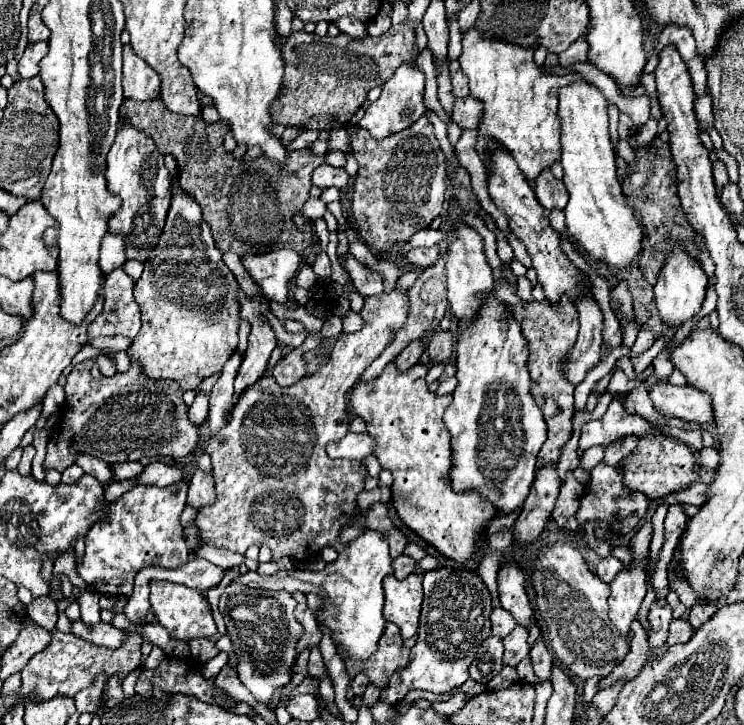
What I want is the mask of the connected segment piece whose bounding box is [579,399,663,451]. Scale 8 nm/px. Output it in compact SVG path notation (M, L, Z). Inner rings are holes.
M611 401L607 413L591 423L585 423L581 429L579 449L585 451L593 445L609 445L615 439L625 435L651 435L653 431L661 431L663 425L653 423L639 415L625 415L619 401Z

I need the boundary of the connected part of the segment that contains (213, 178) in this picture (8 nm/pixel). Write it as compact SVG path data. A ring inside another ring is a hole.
M161 97L147 101L125 99L121 105L121 119L139 133L147 133L155 141L159 153L171 153L177 159L181 185L197 197L203 217L211 225L217 247L223 253L233 251L237 255L245 255L279 247L301 253L313 241L309 231L311 221L305 225L305 231L297 231L291 217L301 211L303 203L309 199L311 173L323 163L323 155L311 157L309 149L301 149L289 151L287 165L283 167L265 161L265 157L257 157L253 163L245 165L233 159L231 153L225 153L223 137L227 133L227 125L223 121L205 123L201 115L187 117L173 113L165 107Z

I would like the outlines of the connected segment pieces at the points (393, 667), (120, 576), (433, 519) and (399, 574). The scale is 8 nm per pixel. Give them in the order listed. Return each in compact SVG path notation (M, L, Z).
M385 623L385 631L379 639L379 649L367 659L361 673L369 677L369 683L385 689L389 677L409 663L409 649L403 645L403 637L395 623Z
M177 481L167 487L135 485L123 493L109 511L109 521L93 525L85 537L85 557L77 565L85 583L103 595L131 595L133 579L137 571L147 565L159 565L167 569L181 567L189 561L189 549L185 543L179 517L185 509L187 481Z
M391 361L379 377L373 381L357 381L353 389L349 391L351 409L365 421L367 433L371 433L377 439L377 459L383 469L389 469L393 473L393 507L397 515L403 519L403 523L413 529L417 535L421 535L425 541L429 541L435 549L439 549L441 555L455 559L457 563L465 563L473 557L477 551L475 541L481 537L481 531L487 527L495 513L495 505L481 499L473 491L455 493L449 487L449 469L451 469L451 441L449 433L445 437L445 425L443 425L443 411L452 403L452 395L437 395L429 391L429 385L425 381L427 367L417 363L407 371L399 371L395 361Z
M401 555L401 557L397 557L395 559L395 565L393 565L393 575L397 577L397 579L405 579L407 575L411 575L411 573L415 573L415 569L417 569L417 561L415 559L411 559L409 555Z

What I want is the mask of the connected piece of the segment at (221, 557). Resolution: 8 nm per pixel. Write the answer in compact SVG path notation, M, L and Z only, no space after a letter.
M199 545L193 553L193 557L203 557L223 569L229 569L229 567L237 567L243 563L243 555L237 555L233 551L227 551L227 549L217 549L217 547L211 547L211 545Z

